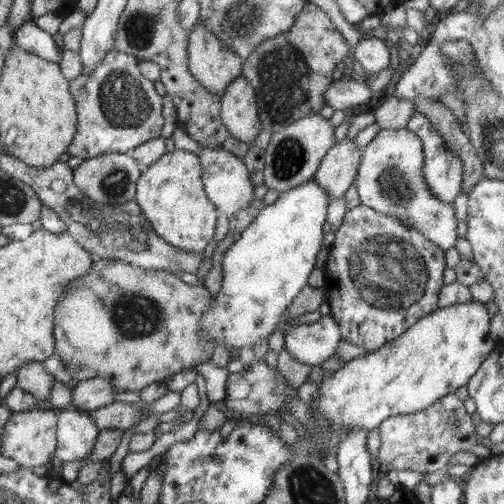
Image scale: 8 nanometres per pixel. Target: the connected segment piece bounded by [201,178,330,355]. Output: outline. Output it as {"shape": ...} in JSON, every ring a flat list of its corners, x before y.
{"shape":[[312,178,281,192,273,204,259,210,254,222,232,243,222,261,224,276,220,292,213,297,213,303,201,318,203,331,215,344,215,348,224,345,236,355,242,348,252,348,258,340,268,340,268,335,272,333,282,314,287,312,294,298,308,285,308,278,315,268,316,256,324,247,322,239,329,233,326,224,328,205,330,200,327,192]]}

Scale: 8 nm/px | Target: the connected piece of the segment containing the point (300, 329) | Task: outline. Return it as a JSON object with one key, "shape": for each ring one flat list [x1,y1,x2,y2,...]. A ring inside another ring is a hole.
{"shape":[[322,315,313,324,290,326,285,333,283,348,297,361,312,367,326,362,342,339,336,321,331,315]]}

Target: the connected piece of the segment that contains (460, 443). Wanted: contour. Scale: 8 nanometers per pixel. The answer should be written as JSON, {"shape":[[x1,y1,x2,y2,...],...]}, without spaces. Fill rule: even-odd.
{"shape":[[449,392,424,410,390,417,378,429,382,441,378,459,384,471,406,470,428,475,445,470,446,464,458,452,472,453,480,460,492,456,488,445,478,436,463,400,456,393]]}

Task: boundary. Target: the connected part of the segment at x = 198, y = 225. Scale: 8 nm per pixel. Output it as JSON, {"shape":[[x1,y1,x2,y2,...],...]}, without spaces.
{"shape":[[175,149,164,153,153,165,142,170,136,183,135,201,154,232,169,245,201,254,212,239,220,213,205,193,199,156]]}

